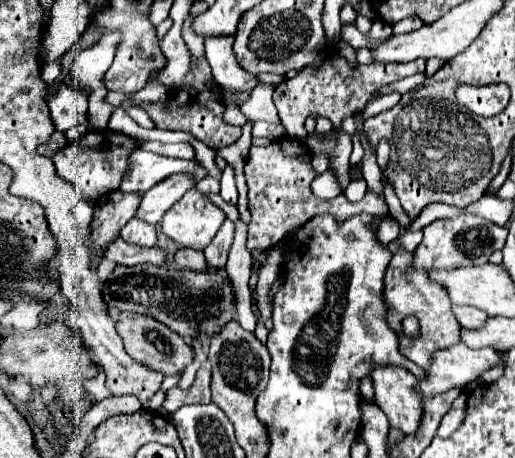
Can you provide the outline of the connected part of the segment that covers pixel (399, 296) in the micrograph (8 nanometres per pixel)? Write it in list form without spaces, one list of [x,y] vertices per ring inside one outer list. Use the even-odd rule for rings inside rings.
[[[398,252],[398,256],[392,256],[390,266],[386,270],[384,292],[386,292],[386,302],[388,302],[388,324],[398,334],[402,352],[406,352],[406,356],[410,356],[410,360],[416,362],[422,370],[430,368],[434,352],[450,348],[460,342],[462,326],[452,312],[452,302],[450,302],[448,290],[442,284],[430,280],[426,270],[410,268],[408,252]],[[406,316],[416,316],[420,320],[420,332],[422,332],[420,340],[410,340],[398,332],[400,320]]]

